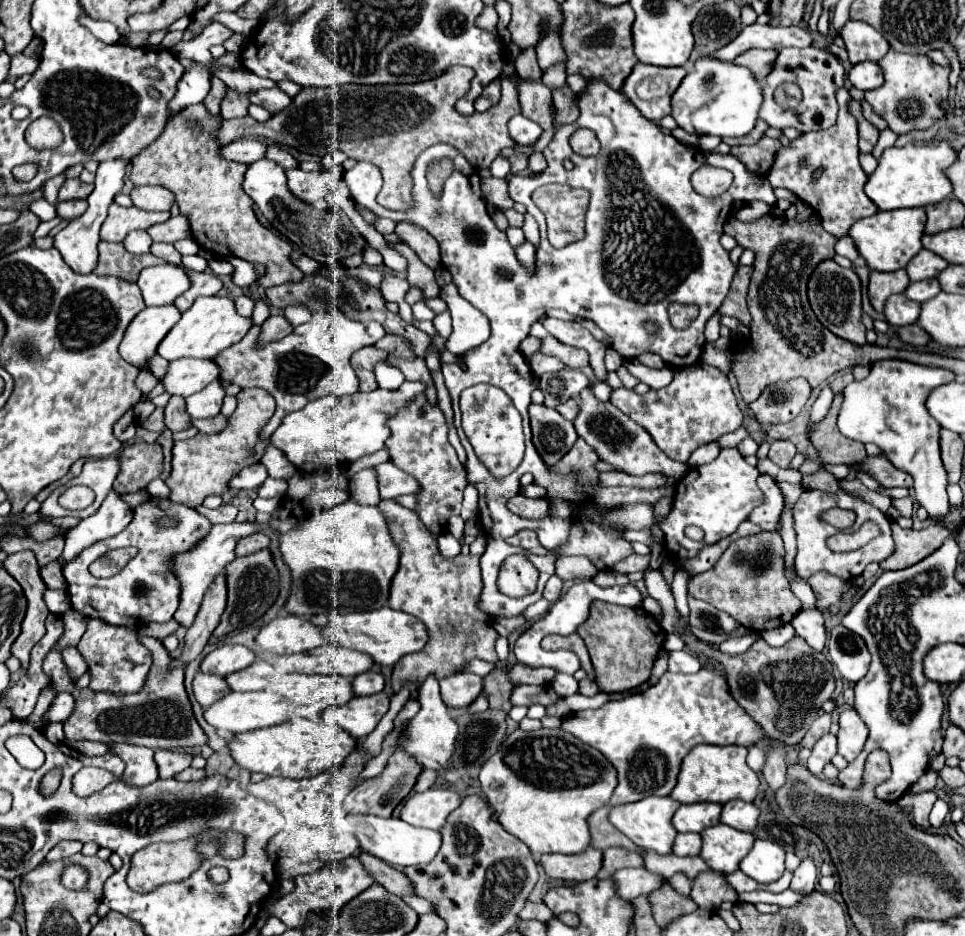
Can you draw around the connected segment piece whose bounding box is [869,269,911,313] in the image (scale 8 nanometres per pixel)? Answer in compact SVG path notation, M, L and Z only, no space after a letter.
M871 271L871 279L869 279L869 299L875 311L883 311L885 301L895 295L895 293L903 293L909 285L909 277L907 271L891 271L891 273L881 273L881 271Z

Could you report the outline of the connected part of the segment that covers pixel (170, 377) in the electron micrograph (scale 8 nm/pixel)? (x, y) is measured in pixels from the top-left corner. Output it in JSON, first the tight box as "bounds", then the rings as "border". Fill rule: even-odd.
{"bounds":[163,359,221,397],"border":[[[177,359],[169,363],[163,383],[167,393],[189,397],[217,379],[221,379],[221,367],[213,359]]]}

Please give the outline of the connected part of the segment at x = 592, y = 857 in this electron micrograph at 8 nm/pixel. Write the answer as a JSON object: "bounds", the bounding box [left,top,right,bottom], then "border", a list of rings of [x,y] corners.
{"bounds":[541,847,603,883],"border":[[[591,847],[579,855],[541,855],[541,863],[547,875],[553,879],[581,883],[599,873],[603,865],[603,853]]]}

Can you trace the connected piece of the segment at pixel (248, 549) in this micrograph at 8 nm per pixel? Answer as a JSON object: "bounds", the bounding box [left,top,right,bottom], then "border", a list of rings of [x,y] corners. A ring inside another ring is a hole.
{"bounds":[235,533,271,557],"border":[[[255,533],[255,535],[243,537],[243,539],[239,541],[235,553],[237,553],[237,557],[251,555],[251,553],[255,553],[255,551],[261,551],[261,549],[269,547],[269,543],[271,543],[271,539],[269,539],[267,535],[263,535],[263,533]]]}

